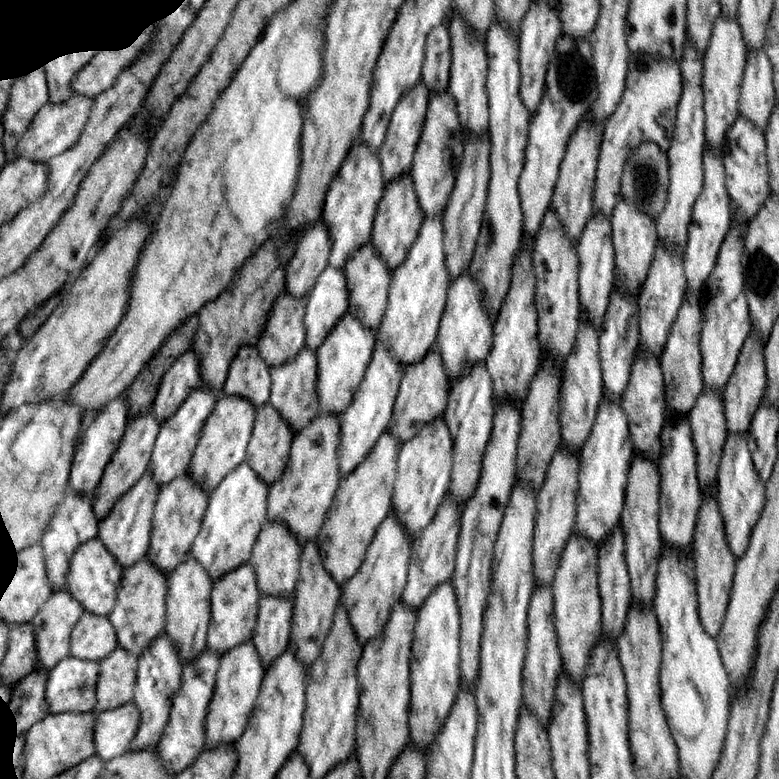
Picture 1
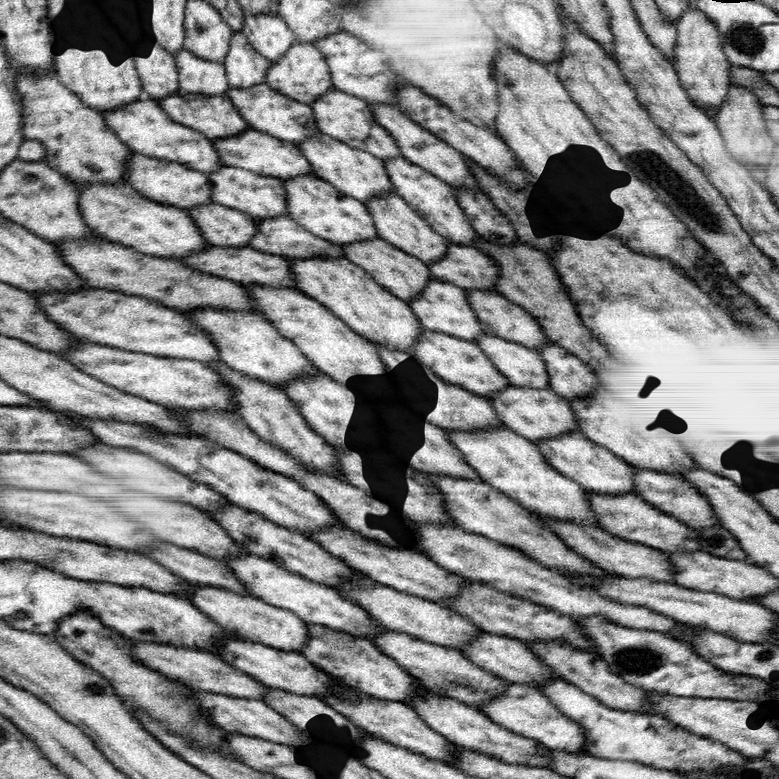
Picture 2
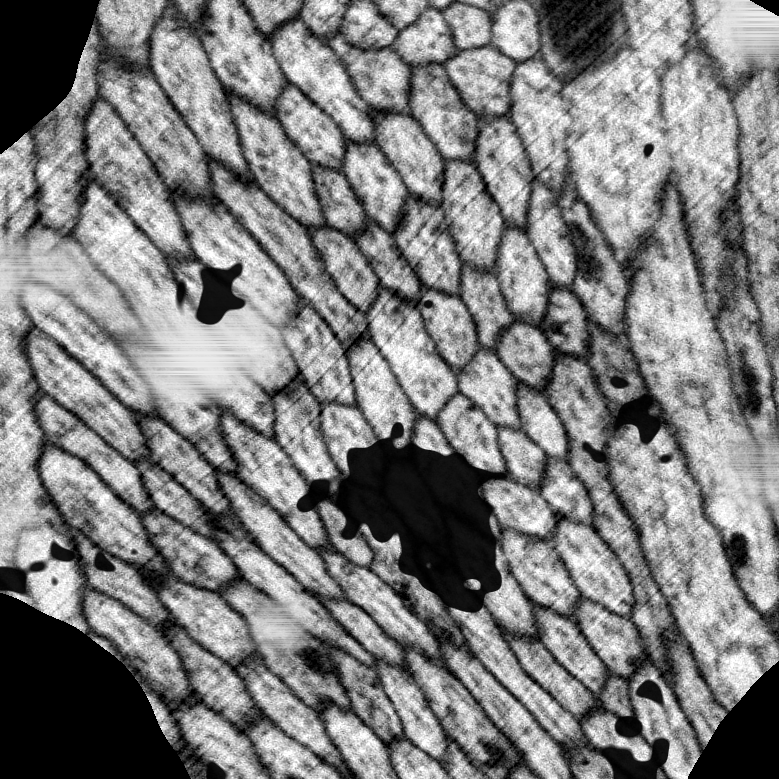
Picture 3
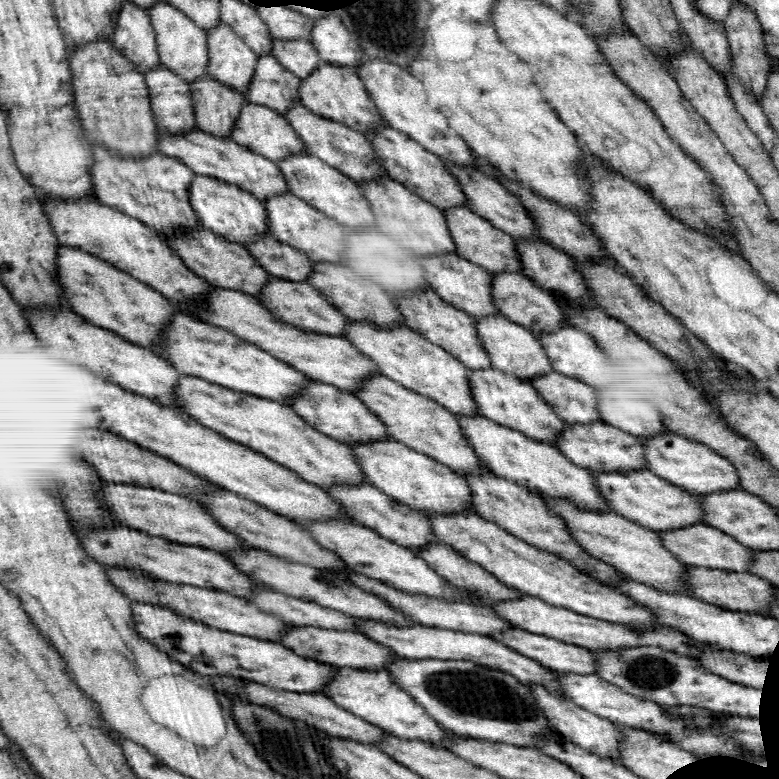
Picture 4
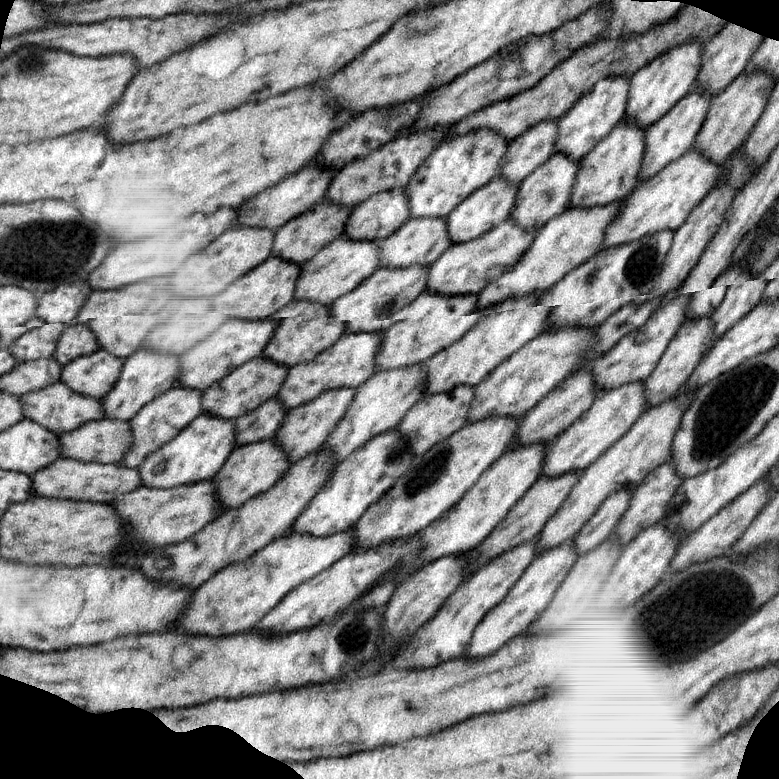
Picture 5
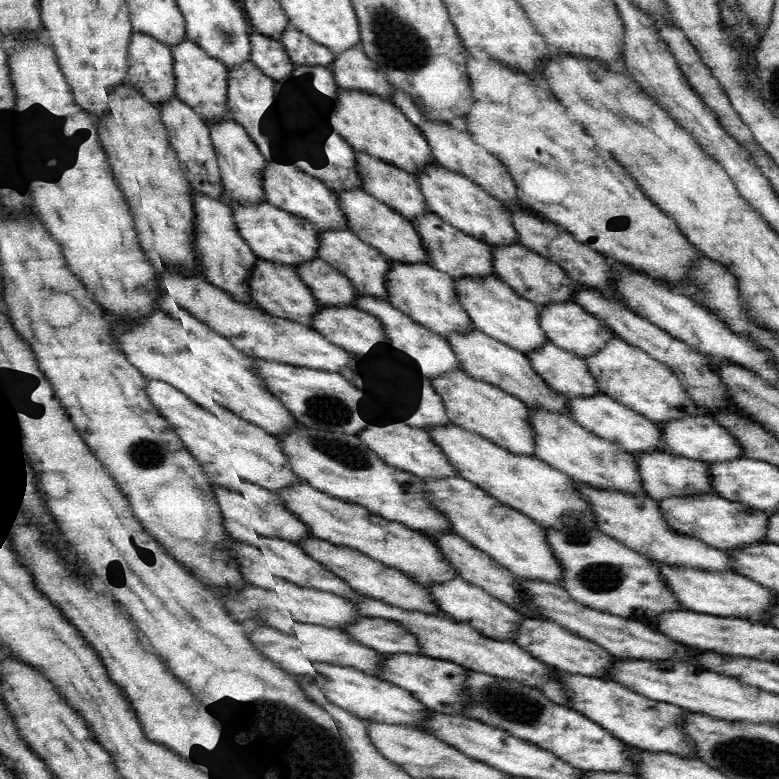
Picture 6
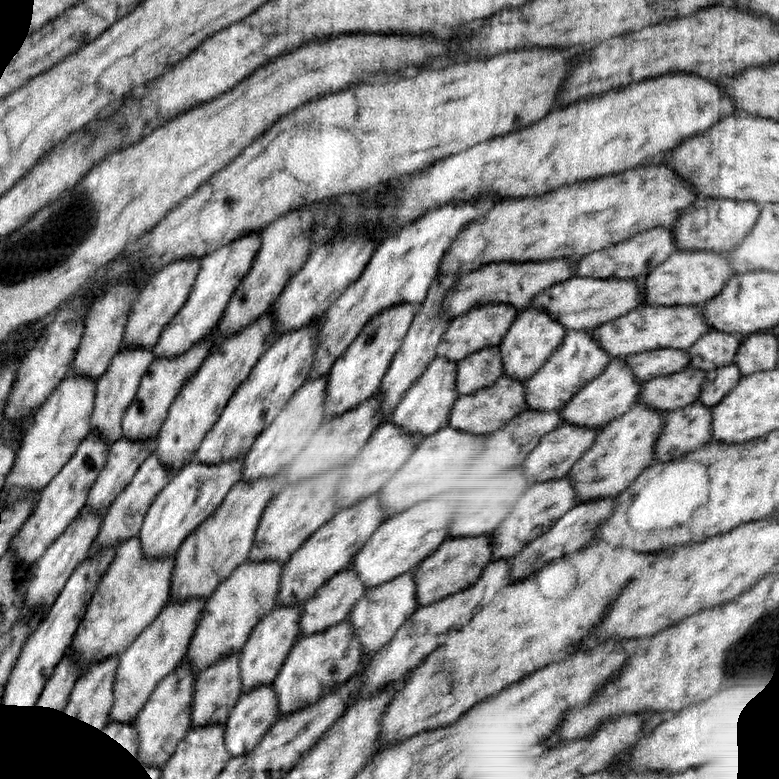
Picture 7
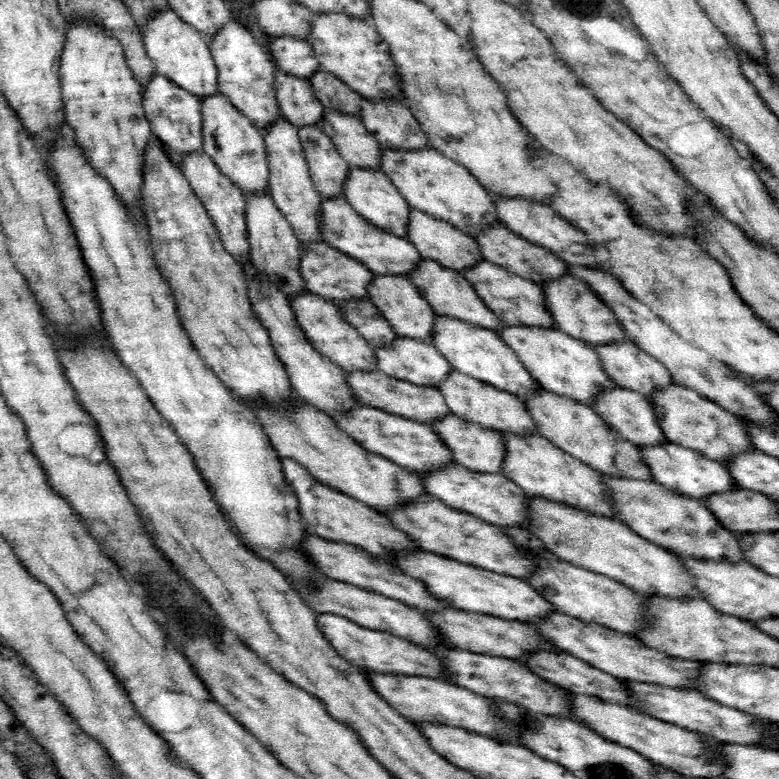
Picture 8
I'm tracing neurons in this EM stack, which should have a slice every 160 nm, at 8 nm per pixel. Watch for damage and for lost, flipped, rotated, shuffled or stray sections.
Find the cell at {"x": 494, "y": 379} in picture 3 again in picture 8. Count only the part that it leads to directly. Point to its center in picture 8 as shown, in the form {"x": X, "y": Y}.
{"x": 630, "y": 414}

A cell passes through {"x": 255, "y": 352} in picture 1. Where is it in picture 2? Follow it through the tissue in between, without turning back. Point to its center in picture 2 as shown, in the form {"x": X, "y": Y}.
{"x": 468, "y": 268}

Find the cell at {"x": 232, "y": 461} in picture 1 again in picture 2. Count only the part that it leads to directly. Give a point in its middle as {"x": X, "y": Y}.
{"x": 398, "y": 225}

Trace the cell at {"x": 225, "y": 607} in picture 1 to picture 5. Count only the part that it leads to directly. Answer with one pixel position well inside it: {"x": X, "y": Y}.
{"x": 244, "y": 389}

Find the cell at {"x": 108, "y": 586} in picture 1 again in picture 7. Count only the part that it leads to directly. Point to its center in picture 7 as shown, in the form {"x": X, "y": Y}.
{"x": 621, "y": 449}

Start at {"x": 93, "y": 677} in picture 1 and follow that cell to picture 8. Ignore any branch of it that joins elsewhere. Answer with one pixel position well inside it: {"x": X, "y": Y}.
{"x": 291, "y": 185}

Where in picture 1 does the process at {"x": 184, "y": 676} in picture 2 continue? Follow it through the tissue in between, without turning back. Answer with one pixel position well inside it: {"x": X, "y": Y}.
{"x": 715, "y": 563}

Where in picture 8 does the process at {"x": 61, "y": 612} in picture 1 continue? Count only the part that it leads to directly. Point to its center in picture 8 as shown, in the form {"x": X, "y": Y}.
{"x": 353, "y": 141}

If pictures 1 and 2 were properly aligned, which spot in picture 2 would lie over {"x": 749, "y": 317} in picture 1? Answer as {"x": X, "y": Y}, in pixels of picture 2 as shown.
{"x": 363, "y": 771}

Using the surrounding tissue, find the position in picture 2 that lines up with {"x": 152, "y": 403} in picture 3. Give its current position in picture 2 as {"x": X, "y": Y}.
{"x": 181, "y": 510}

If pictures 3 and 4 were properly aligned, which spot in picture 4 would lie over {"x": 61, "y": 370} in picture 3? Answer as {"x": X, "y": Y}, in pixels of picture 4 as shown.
{"x": 93, "y": 529}

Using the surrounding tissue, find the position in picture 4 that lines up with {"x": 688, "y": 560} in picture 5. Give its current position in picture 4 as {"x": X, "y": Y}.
{"x": 343, "y": 723}

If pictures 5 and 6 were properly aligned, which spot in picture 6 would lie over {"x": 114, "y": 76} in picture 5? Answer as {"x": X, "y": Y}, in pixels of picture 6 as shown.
{"x": 575, "y": 15}

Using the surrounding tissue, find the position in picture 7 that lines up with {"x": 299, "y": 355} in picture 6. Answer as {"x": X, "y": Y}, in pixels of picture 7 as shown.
{"x": 432, "y": 314}

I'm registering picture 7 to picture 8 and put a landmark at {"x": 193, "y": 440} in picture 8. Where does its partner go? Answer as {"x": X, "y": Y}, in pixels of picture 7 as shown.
{"x": 387, "y": 184}

